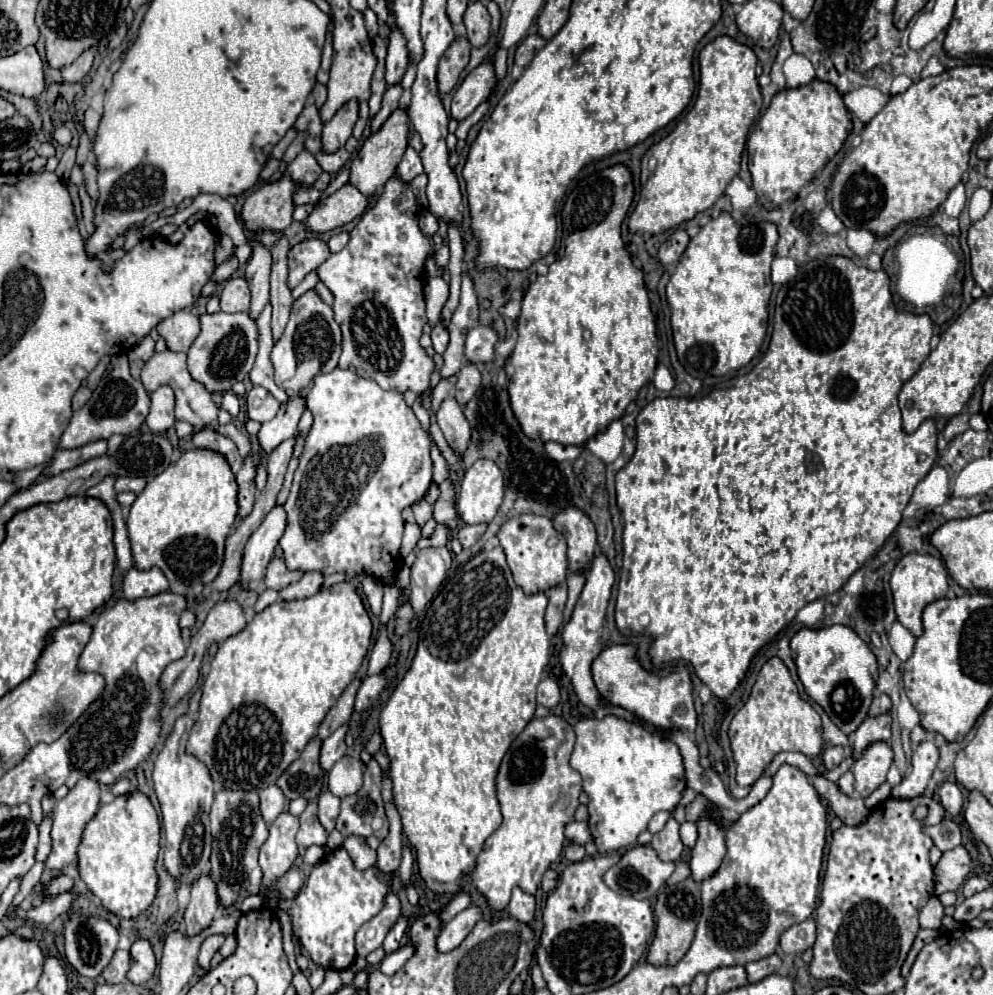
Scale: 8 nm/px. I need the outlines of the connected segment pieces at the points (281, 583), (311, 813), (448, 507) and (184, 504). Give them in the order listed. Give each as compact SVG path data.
M272 558L270 564L268 564L268 570L266 570L266 576L264 576L264 584L266 584L268 588L282 590L282 588L286 588L288 584L296 582L300 576L302 576L302 572L292 572L292 570L288 570L282 558Z
M310 800L306 810L300 814L300 830L296 834L296 844L302 848L308 848L312 844L318 844L318 846L326 844L328 834L322 828L322 824L318 822L316 810L318 810L318 804L314 800Z
M444 480L440 484L440 498L434 504L434 518L436 518L436 522L444 522L450 530L454 530L458 524L456 492L454 492L450 480Z
M192 448L146 484L130 508L128 536L138 570L158 566L170 582L210 584L224 564L224 542L238 516L238 484L220 452Z

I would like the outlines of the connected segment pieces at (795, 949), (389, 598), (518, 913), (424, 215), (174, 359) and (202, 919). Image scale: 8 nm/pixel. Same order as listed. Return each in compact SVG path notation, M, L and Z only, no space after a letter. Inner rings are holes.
M812 918L790 926L780 936L780 948L784 954L800 954L806 948L812 948L816 942L816 924Z
M386 588L386 594L384 594L384 604L382 604L382 614L380 614L380 622L388 622L394 612L398 608L398 588Z
M514 888L510 904L508 904L508 912L520 922L530 922L534 916L534 896L526 894L520 888Z
M424 210L419 216L419 227L426 236L434 236L438 232L438 221L430 211Z
M164 350L160 354L154 354L142 368L142 384L147 392L154 392L159 386L168 384L175 394L175 417L178 420L190 422L196 430L204 428L206 424L212 424L218 416L218 406L212 402L212 394L204 388L204 384L192 380L186 364L186 354Z
M210 872L200 874L192 884L192 898L184 912L186 934L198 934L202 928L210 926L218 908L220 900L216 900L216 884L212 884Z

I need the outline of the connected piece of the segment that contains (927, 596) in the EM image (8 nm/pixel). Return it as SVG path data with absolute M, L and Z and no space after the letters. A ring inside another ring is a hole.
M906 554L894 568L892 578L890 578L890 586L892 586L892 594L894 594L894 608L896 608L896 616L898 622L904 624L914 636L920 636L922 630L922 610L938 600L946 596L948 590L948 572L946 566L942 564L940 558L930 556L930 554Z

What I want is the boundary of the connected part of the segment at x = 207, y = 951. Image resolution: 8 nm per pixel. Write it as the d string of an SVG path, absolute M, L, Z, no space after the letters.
M214 934L214 936L208 936L202 946L200 946L200 956L198 956L198 964L208 970L208 964L210 964L210 958L220 950L220 946L224 944L224 934Z

